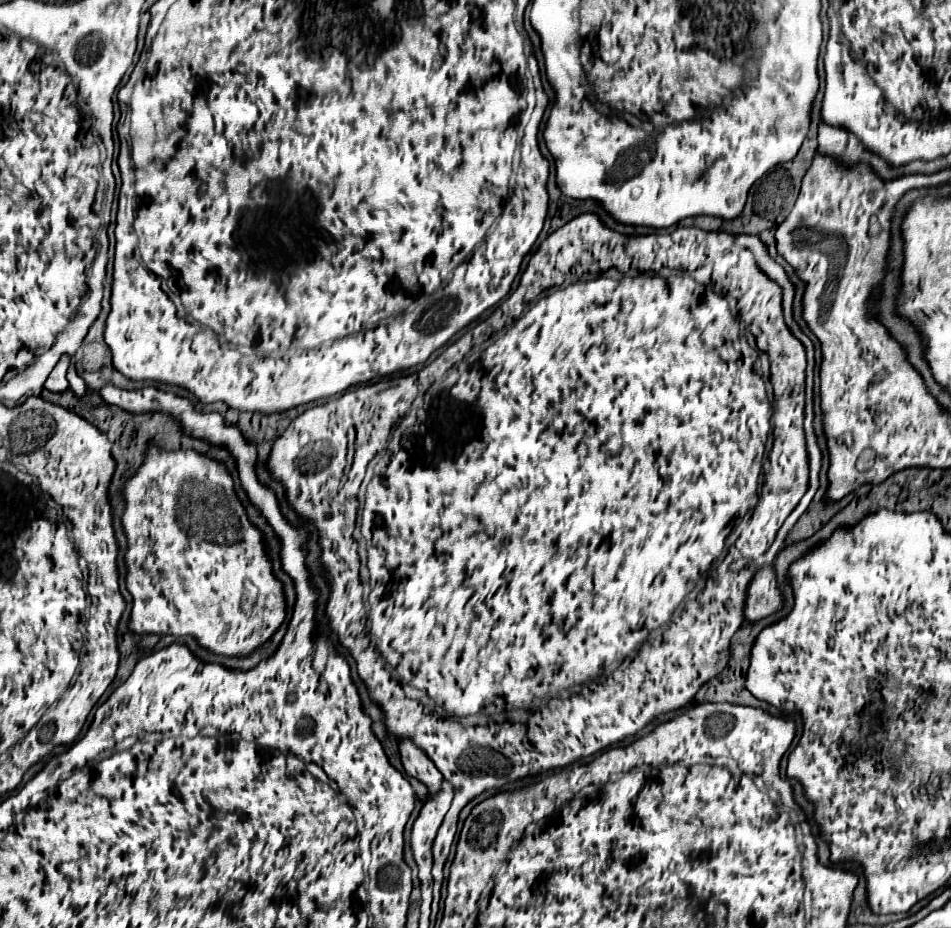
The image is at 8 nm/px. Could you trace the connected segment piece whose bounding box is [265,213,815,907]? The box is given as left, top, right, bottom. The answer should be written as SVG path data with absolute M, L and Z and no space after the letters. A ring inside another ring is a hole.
M581 213L581 215L577 215L577 217L573 217L573 219L571 219L571 221L569 221L569 223L565 223L565 225L563 225L563 227L559 227L559 229L557 229L557 231L555 231L555 233L551 233L551 235L549 235L549 236L548 236L548 237L547 237L547 238L546 238L546 239L545 239L545 240L544 240L544 241L543 241L543 242L542 242L542 243L541 243L541 245L540 245L540 247L539 247L539 249L537 249L537 251L535 251L535 252L534 252L534 253L533 253L533 254L532 254L532 256L531 256L531 259L530 259L530 261L529 261L529 263L528 263L528 265L527 265L527 268L526 268L526 270L525 270L525 271L524 271L524 273L523 273L523 274L522 274L522 276L521 276L521 279L520 279L520 283L519 283L519 285L518 285L518 287L517 287L517 289L516 289L516 290L515 290L515 291L514 291L514 292L512 292L512 294L511 294L511 295L509 295L509 296L508 296L508 297L507 297L507 298L506 298L506 299L505 299L505 300L504 300L504 301L503 301L503 302L502 302L502 303L501 303L501 304L499 304L499 305L500 305L500 306L499 306L499 307L498 307L498 308L496 308L496 310L495 310L495 311L494 311L494 312L493 312L493 313L492 313L492 315L491 315L491 316L490 316L490 317L488 317L488 318L487 318L487 319L486 319L486 320L484 320L484 321L483 321L483 322L480 322L480 323L482 323L482 326L481 326L481 327L477 327L477 326L476 326L476 327L475 327L475 329L474 329L474 330L472 330L472 335L476 335L476 336L473 336L473 340L468 340L468 335L465 335L465 337L461 337L461 338L460 338L460 339L459 339L459 340L458 340L458 341L457 341L457 342L456 342L456 343L454 343L454 344L453 344L453 345L451 345L451 346L449 346L449 347L447 347L447 349L446 349L446 350L445 350L445 351L444 351L444 352L443 352L443 353L442 353L442 354L440 354L440 356L439 356L439 357L438 357L438 358L437 358L437 359L436 359L436 360L435 360L435 361L433 361L433 362L432 362L432 363L431 363L431 364L435 364L435 365L438 365L438 366L437 366L437 368L434 368L434 366L433 366L433 365L429 365L429 366L426 366L426 367L424 367L424 368L423 368L423 369L422 369L422 370L420 370L420 371L419 371L419 372L418 372L418 373L417 373L417 374L418 374L418 379L417 379L417 382L418 382L418 383L417 383L417 393L419 393L419 389L421 389L421 391L422 391L422 390L423 390L423 388L424 388L424 391L425 391L425 390L426 390L426 389L427 389L427 388L428 388L428 387L429 387L429 389L427 389L427 391L425 391L425 393L421 393L421 395L419 395L419 397L415 397L415 398L414 398L414 399L415 399L415 401L414 401L414 399L411 399L411 395L410 395L410 394L411 394L411 382L410 382L410 376L406 376L406 389L407 389L407 399L405 399L405 393L401 393L401 389L397 389L397 388L398 388L398 386L397 386L397 379L395 379L395 378L391 378L391 379L387 379L387 381L381 381L381 382L380 382L380 383L373 383L373 385L362 385L362 386L361 386L361 387L357 387L357 388L353 388L353 389L352 389L352 390L348 390L348 391L346 391L346 392L345 392L345 395L343 395L343 397L339 397L339 399L331 399L331 401L329 401L329 403L325 403L325 405L319 405L319 407L313 407L313 409L307 409L307 411L305 411L305 413L303 413L303 415L299 415L299 417L297 417L297 419L293 419L293 421L291 421L291 425L289 425L289 427L287 427L287 429L285 429L285 431L283 431L283 435L281 435L281 437L279 437L279 439L277 439L277 441L275 441L275 443L273 443L273 447L271 447L271 453L269 453L269 459L267 459L267 463L265 463L265 471L267 471L267 473L269 473L269 475L271 475L271 479L275 479L275 481L277 481L277 483L281 483L281 485L283 485L283 489L285 489L285 495L286 495L286 498L287 498L287 501L288 501L288 503L289 503L289 507L291 507L291 509L293 509L293 511L295 511L295 513L297 513L297 517L299 517L299 519L301 519L301 521L305 521L305 523L309 523L309 525L313 525L313 527L315 527L315 529L317 529L317 531L319 531L319 547L321 547L321 553L319 553L319 565L321 565L321 573L323 573L323 579L325 579L325 583L327 583L327 585L329 585L329 589L331 589L331 591L329 591L329 595L333 595L333 597L331 597L331 599L333 599L333 601L327 601L327 607L325 607L325 615L327 615L327 617L329 617L329 621L331 621L331 629L333 629L333 631L337 631L337 635L339 635L339 641L341 641L341 645L343 645L343 647L345 647L345 645L346 645L346 643L347 643L347 647L345 647L345 649L348 649L348 652L349 652L349 653L350 653L350 655L353 655L353 659L355 659L355 661L357 661L357 665L359 665L359 677L361 677L361 679L363 679L363 683L365 683L365 687L367 687L367 691L369 691L369 697L371 697L371 699L373 699L373 701L375 701L375 703L377 703L377 705L379 705L379 707L381 707L381 711L383 711L383 713L385 713L385 727L387 727L387 731L389 731L389 733L393 733L393 735L397 735L397 739L409 739L409 741L413 741L413 743L415 743L415 745L417 745L417 747L419 747L419 749L423 749L423 751L425 751L425 753L427 753L427 755L429 755L429 759L431 759L431 761L433 761L433 763L435 763L435 765L437 765L437 769L439 769L439 771L441 771L441 773L443 773L443 777L445 777L445 779L447 779L447 781L449 781L449 782L447 782L447 781L446 781L446 780L444 780L444 781L443 781L443 785L442 785L442 788L441 788L441 791L440 791L440 793L438 793L438 794L436 794L436 795L435 795L435 796L433 796L433 797L431 797L431 798L429 798L429 799L428 799L428 800L427 800L427 803L425 803L425 805L423 805L423 807L421 807L421 811L419 811L419 815L417 815L417 819L415 819L415 823L413 823L413 829L411 829L411 849L413 849L413 857L415 857L415 861L431 861L431 851L433 851L433 871L431 871L431 873L433 873L433 879L435 879L435 883L433 883L433 903L435 903L435 907L437 907L437 903L439 903L439 889L441 889L441 883L443 883L443 865L445 865L445 861L447 861L447 855L449 855L449 847L451 847L451 843L453 843L453 839L435 839L435 833L437 833L437 829L439 829L439 825L441 825L441 821L443 821L443 815L445 815L445 813L447 813L447 811L448 811L448 810L449 810L449 808L450 808L450 805L451 805L451 802L452 802L452 799L453 799L453 795L454 795L454 791L453 791L453 788L452 788L452 786L451 786L451 785L463 785L463 781L471 781L471 779L475 779L475 785L477 785L477 783L479 783L479 789L471 789L471 797L467 797L467 801L463 801L463 807L465 807L465 805L467 805L467 803L469 803L469 801L473 801L473 799L475 799L475 797L479 797L479 795L481 795L481 793L485 793L485 791L489 791L489 789L491 789L491 791L499 791L499 789L503 789L503 787L505 787L505 785L509 785L509 783L515 783L515 781L519 781L519 779L525 779L525 777L529 777L529 775L541 775L541 773L545 773L545 771L551 771L551 769L557 769L557 767L567 767L567 765L571 765L571 763L575 763L575 761L579 761L579 759L583 759L583 757L589 757L589 755L597 755L597 753L599 753L599 751L603 751L603 749L607 749L607 747L609 747L609 745L615 745L615 743L619 743L619 741L623 741L623 739L627 739L627 737L633 737L633 735L637 735L637 733L639 733L639 731L643 731L643 729L645 729L645 727L647 727L647 725L649 725L649 723L651 723L651 721L653 721L653 719L655 719L655 717L657 717L657 715L663 715L663 713L669 713L669 711L675 711L675 709L681 709L681 707L685 707L685 705L687 705L687 703L689 703L689 701L691 701L691 699L693 699L693 697L695 697L695 695L697 695L697 691L699 691L699 689L701 689L701 687L703 687L703 685L705 685L705 683L707 683L707 681L711 681L711 679L713 679L713 677L717 677L717 675L719 675L719 673L721 673L721 671L723 671L723 669L725 669L725 667L727 667L727 663L729 663L729 659L731 659L731 649L729 649L729 647L731 647L731 639L733 639L733 635L735 635L735 633L737 633L737 631L739 631L739 627L741 627L741 625L743 625L743 623L745 623L745 621L743 621L743 603L747 603L747 589L749 589L749 585L751 585L751 577L753 577L753 575L755 575L755 573L757 573L757 571L759 571L759 569L761 569L761 567L763 567L763 566L765 566L765 565L769 565L769 564L772 564L772 563L773 563L773 562L774 562L774 560L775 560L775 558L776 558L776 556L777 556L777 555L778 555L778 553L779 553L779 551L780 551L780 550L781 550L781 548L782 548L782 547L783 547L783 543L784 543L784 541L785 541L785 539L786 539L786 537L787 537L787 535L788 535L788 533L789 533L789 532L790 532L790 530L791 530L791 529L792 529L792 528L793 528L793 526L794 526L794 525L795 525L795 523L796 523L796 522L797 522L797 521L798 521L798 519L799 519L799 518L800 518L800 517L801 517L801 516L802 516L802 514L803 514L803 513L804 513L804 512L805 512L805 511L806 511L806 510L807 510L807 509L808 509L808 507L809 507L809 505L810 505L810 503L811 503L811 502L812 502L812 500L813 500L813 497L814 497L814 496L815 496L815 495L807 495L807 489L809 489L809 455L807 455L807 443L805 443L805 429L803 429L803 421L805 421L805 365L807 365L807 359L805 359L805 347L803 347L803 343L799 343L799 339L797 339L797 337L795 337L795 335L793 335L793 333L789 333L789 329L787 329L787 323L785 323L785 319L783 319L783 309L781 309L781 295L783 295L783 289L781 289L781 287L779 287L779 285L777 285L777 283L775 283L775 281L771 281L771 279L769 279L769 277L767 277L767 275L765 275L765 273L763 273L763 271L761 271L761 269L759 269L759 265L757 265L757 261L755 261L755 255L753 255L753 251L751 251L751 249L747 249L747 247L745 247L745 246L744 246L744 245L741 245L741 244L742 244L742 243L741 243L741 241L740 241L740 240L737 240L737 242L735 242L735 240L736 240L736 236L735 236L735 235L731 235L731 233L725 233L725 231L719 231L719 233L713 233L713 231L703 231L703 229L677 229L677 231L673 231L673 233L671 233L671 235L643 235L643 237L629 237L629 239L627 239L627 237L623 237L623 235L619 235L619 233L615 233L615 231L613 231L613 239L615 239L615 245L619 245L619 251L617 251L617 247L615 247L615 251L613 251L613 249L611 249L611 229L609 229L609 227L607 227L607 225L605 225L605 223L603 223L603 221L601 221L601 219L599 219L599 217L597 217L597 215L595 215L595 213ZM709 257L713 257L713 259L715 259L715 265L713 265L713 279L715 279L715 281L717 281L717 285L719 285L719 289L721 289L721 291L723 291L723 293L731 293L731 297L735 297L735 299L737 299L737 307L739 307L739 313L741 313L741 319L743 319L743 321L745 321L745 323L747 323L747 327L749 327L749 329L751 329L751 332L750 332L750 330L749 330L749 329L747 329L747 328L746 328L746 329L744 329L744 330L743 330L743 333L744 333L744 334L745 334L745 335L746 335L746 336L745 336L745 335L744 335L744 334L743 334L743 333L742 333L742 332L741 332L741 329L740 329L740 325L739 325L739 321L738 321L738 318L737 318L737 317L734 317L734 316L733 316L733 315L732 315L732 313L731 313L731 312L730 312L730 309L729 309L729 305L728 305L728 302L727 302L727 299L726 299L726 297L725 297L725 296L723 296L723 295L719 295L719 293L717 293L717 291L715 291L715 289L713 289L713 287L711 287L711 285L703 285L703 283L697 283L697 281L695 281L695 279L693 279L693 277L683 277L683 275L675 275L675 277L659 277L659 275L619 275L619 277L605 277L605 275L601 275L601 273L605 273L605 271L609 271L609 269L611 269L611 267L615 267L615 269L617 269L617 271L621 271L621 273L629 273L629 271L631 271L631 269L633 269L633 271L637 271L637 273L643 273L643 271L659 271L659 267L663 267L663 263L673 263L673 267L675 267L675 259L699 259L699 261L707 261L707 259L709 259ZM595 275L601 275L601 277L597 277L597 279L581 279L581 281L575 281L575 283L567 283L567 285L563 285L563 287L561 287L561 283L563 283L563 281L565 281L565 279L567 279L567 281L571 281L571 279L577 279L577 277L595 277ZM554 286L555 286L555 287L559 287L559 289L551 289L551 293L549 293L549 295L545 295L545 297L541 297L541 299L539 299L539 301L537 301L537 299L535 299L535 298L537 298L537 297L539 297L539 295L540 295L540 294L541 294L541 293L543 293L543 292L544 292L544 291L545 291L545 290L546 290L546 289L548 289L548 288L550 288L550 287L554 287ZM498 329L507 329L507 337L499 337L499 341L491 341L491 343L489 343L489 345L485 345L485 347L481 347L481 349L479 349L479 353L477 353L477 355L475 355L475 359L473 359L473 361L469 361L469 357L467 357L467 359L465 359L465 361L461 361L461 360L462 360L462 359L463 359L463 358L464 358L464 356L465 356L465 355L466 355L466 353L467 353L467 352L468 352L468 351L469 351L469 350L470 350L470 349L471 349L471 348L472 348L472 347L473 347L473 346L475 346L475 345L476 345L476 344L477 344L477 342L478 342L478 343L479 343L479 340L480 340L480 338L479 338L479 337L478 337L478 336L477 336L477 335L481 335L481 336L482 336L482 343L483 343L483 342L485 342L485 341L486 341L486 340L488 340L488 339L489 339L489 338L490 338L490 337L491 337L491 336L492 336L492 335L493 335L493 333L494 333L494 332L495 332L495 331L496 331L496 330L498 330ZM769 359L771 359L771 383L773 383L773 393L775 393L775 399L777 399L777 409L775 409L775 411L773 411L773 407L775 407L775 405L771 405L771 401L769 401L769 397L767 397L767 389L765 389L765 379L767 379L767 380L768 380L768 379L769 379L769 377L770 377L770 362L769 362ZM458 362L459 362L459 363L465 363L465 365L463 365L463 369L457 369L457 367L455 367L455 365L456 365L456 364L457 364L457 363L458 363ZM432 376L443 376L443 377L439 377L439 381L435 381L435 379L434 379L434 378L433 378L433 377L432 377ZM771 415L773 415L773 435L775 435L775 443L773 443L773 449L771 449L771 453L769 453L769 461L765 461L765 443L767 443L767 439L769 439L769 435L771 435ZM363 421L367 421L367 425L379 425L379 429L383 429L383 437L389 437L389 441L387 441L387 447L385 447L385 449L383 449L383 451L385 451L385 453L387 453L387 463L381 463L381 467L379 467L379 471L377 471L377 473L375 473L375 477L373 477L373 476L374 476L374 467L375 467L375 465L376 465L376 462L377 462L377 459L376 459L376 458L374 458L374 459L373 459L373 460L372 460L372 458L373 458L373 457L374 457L374 456L375 456L375 455L376 455L376 454L378 454L378 453L379 453L379 452L381 452L381 451L371 451L371 453L367 453L367 441L365 441L365 443L359 443L359 439L361 439L361 437L363 437L363 435L361 435L361 427L355 427L355 425L363 425ZM349 427L355 427L355 444L354 444L354 447L355 447L355 452L354 452L354 459L353 459L353 463L352 463L352 467L351 467L351 469L350 469L350 471L349 471L349 473L348 473L348 476L347 476L347 482L346 482L346 483L345 483L345 485L341 485L341 489L340 489L340 490L339 490L339 492L338 492L338 495L333 495L333 493L335 493L335 491L337 491L337 489L339 489L339 483L341 483L341 475L343 475L343 469L345 469L345 465L347 465L347 431L349 431ZM763 461L765 461L765 483L763 483L763 491L761 491L761 497L759 497L759 477L761 477L761 475L763 475ZM359 505L360 505L360 507L364 507L364 506L365 506L365 509L363 509L363 521L361 521L361 530L360 530L360 524L357 524L357 519L358 519L358 515L359 515ZM725 545L727 545L727 546L728 546L728 547L729 547L729 548L728 548L728 549L727 549L727 550L726 550L726 554L725 554L725 557L724 557L724 559L723 559L723 561L722 561L722 562L721 562L721 565L719 565L719 567L715 567L715 568L714 568L714 569L712 569L712 570L711 570L711 567L713 567L713 563L715 563L715 561L717 561L717 557L719 557L719 555L723 555L723 551L725 551ZM703 577L707 577L707 583L705 583L705 589L703 589L703 591L701 591L701 593L699 593L699 595L697 595L697 597L695 597L695 599L693 599L693 601L689 601L689 603L687 603L687 609L685 609L685 613L683 613L683 615L681 615L681 617L679 617L679 619L673 619L673 614L674 614L674 613L675 613L675 611L677 611L677 609L679 609L679 607L681 607L681 603L683 603L683 601L685 601L685 597L687 597L687 595L689 595L689 593L691 593L691 591L693 591L693 589L695 589L695 587L697 587L697 583L699 583L699 581L701 581L701 579L703 579ZM363 590L364 590L364 591L365 591L365 593L364 593L364 596L367 596L367 595L368 595L368 594L369 594L369 613L365 613L365 605L363 605L363 598L362 598L362 597L363 597ZM635 651L637 651L637 655L635 655L635 659L633 659L633 661L635 661L635 663L633 663L633 661L631 661L631 663L629 663L629 665L627 665L627 663L625 663L625 659L627 659L627 657L631 657L631 655L633 655L633 653L635 653ZM613 663L619 663L619 665L617 665L617 669L616 669L616 671L614 671L614 672L613 672L613 673L612 673L612 674L611 674L611 675L610 675L610 676L609 676L609 677L605 677L605 675L607 675L607 673L611 673L611 667L613 667ZM447 713L473 713L473 715L467 715L467 717L461 717L461 719L457 719L457 721L453 721L453 717L451 717L451 715L449 715L449 717L447 717Z

